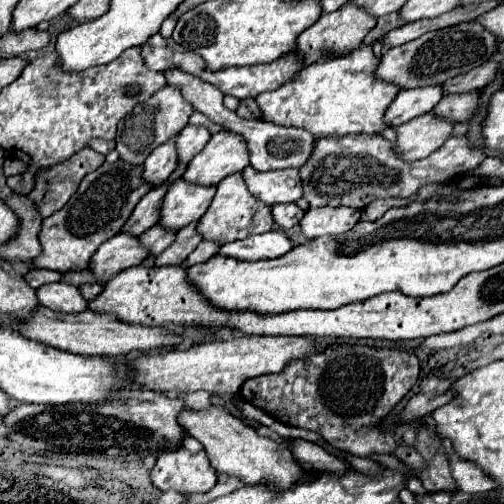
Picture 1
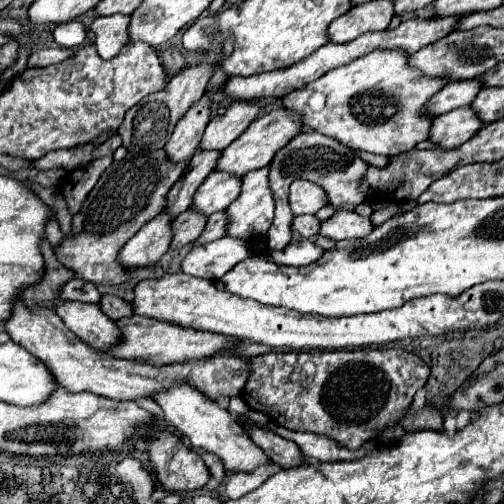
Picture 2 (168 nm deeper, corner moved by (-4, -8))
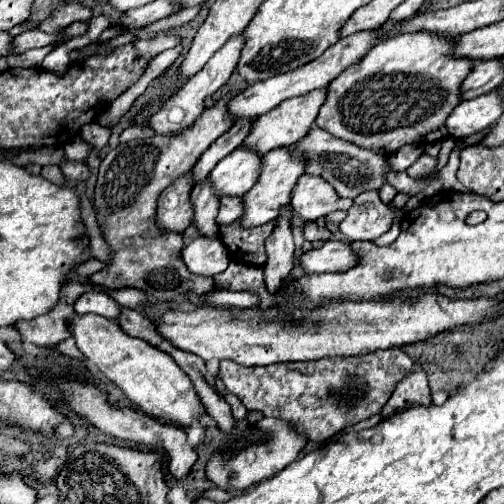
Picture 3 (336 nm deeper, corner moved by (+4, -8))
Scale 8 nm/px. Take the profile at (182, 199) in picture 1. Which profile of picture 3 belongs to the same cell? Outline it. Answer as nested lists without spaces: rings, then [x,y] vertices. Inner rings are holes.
[[[236,148],[222,158],[210,172],[214,188],[220,196],[244,196],[262,172],[262,156],[254,148]]]

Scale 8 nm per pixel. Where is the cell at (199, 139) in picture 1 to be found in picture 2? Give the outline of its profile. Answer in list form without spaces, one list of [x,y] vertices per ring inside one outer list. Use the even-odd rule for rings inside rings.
[[[230,104],[224,116],[216,116],[210,120],[206,126],[202,140],[200,140],[200,150],[224,150],[232,140],[238,138],[238,134],[248,128],[248,124],[256,118],[260,112],[258,104]]]

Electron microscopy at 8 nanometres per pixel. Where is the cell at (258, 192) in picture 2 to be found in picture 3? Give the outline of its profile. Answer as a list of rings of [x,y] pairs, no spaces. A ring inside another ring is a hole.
[[[282,146],[282,148],[274,148],[272,152],[266,154],[264,162],[262,162],[262,174],[258,178],[258,182],[250,188],[250,192],[246,192],[244,196],[244,226],[252,228],[252,226],[260,226],[266,224],[274,218],[278,218],[280,208],[282,206],[290,206],[290,196],[292,190],[296,186],[296,180],[306,172],[304,168],[304,158],[294,154],[296,146]]]

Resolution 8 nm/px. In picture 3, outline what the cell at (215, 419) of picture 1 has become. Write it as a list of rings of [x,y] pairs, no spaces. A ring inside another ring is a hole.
[[[90,290],[88,294],[82,294],[76,304],[76,314],[100,314],[100,316],[76,316],[70,320],[70,332],[80,348],[80,352],[86,356],[88,362],[92,362],[108,380],[112,380],[142,412],[166,420],[170,424],[178,424],[182,428],[190,426],[196,416],[206,414],[202,408],[194,386],[190,378],[180,370],[180,366],[168,358],[158,348],[152,348],[148,342],[140,338],[126,336],[122,328],[114,322],[114,318],[120,316],[120,306],[102,292]]]

